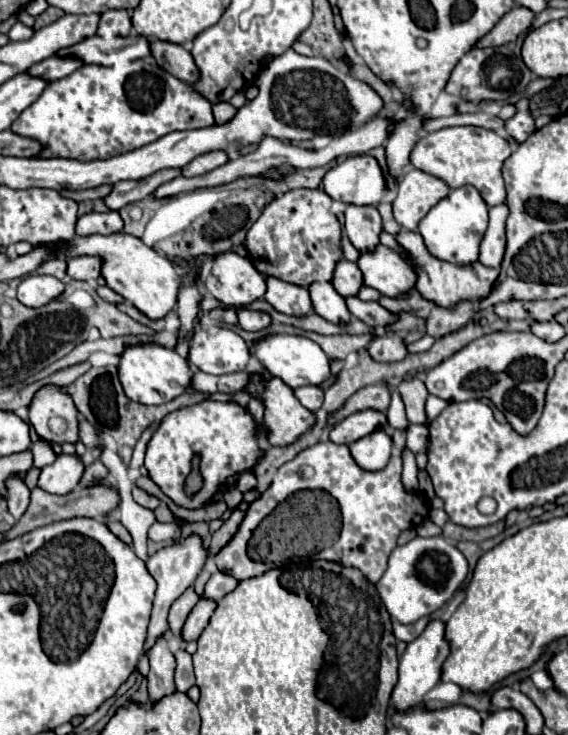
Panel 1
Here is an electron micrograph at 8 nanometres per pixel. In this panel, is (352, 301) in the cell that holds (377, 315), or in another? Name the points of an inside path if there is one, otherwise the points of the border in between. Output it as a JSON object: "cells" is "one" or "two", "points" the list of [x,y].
{"cells":"one","points":[[376,314]]}

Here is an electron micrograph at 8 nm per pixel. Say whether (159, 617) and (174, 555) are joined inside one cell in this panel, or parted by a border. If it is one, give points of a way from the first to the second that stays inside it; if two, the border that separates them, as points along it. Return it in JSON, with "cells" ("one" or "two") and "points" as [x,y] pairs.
{"cells":"one","points":[[164,569]]}

